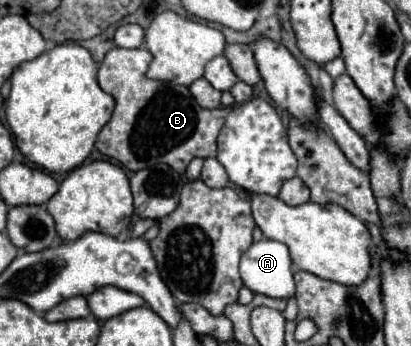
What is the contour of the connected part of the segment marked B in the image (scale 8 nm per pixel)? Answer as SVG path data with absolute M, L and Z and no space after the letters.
M113 48L107 52L105 60L99 66L99 86L101 90L105 90L107 94L115 98L115 112L113 112L113 118L99 132L95 146L103 156L117 160L127 170L137 172L137 170L143 170L145 166L155 166L163 162L183 176L193 158L197 156L209 158L217 154L217 134L221 126L225 124L229 110L227 108L215 108L215 110L201 108L191 96L187 86L177 86L177 84L167 84L167 82L147 78L145 70L149 62L151 62L151 54L147 48L135 48L135 50Z

